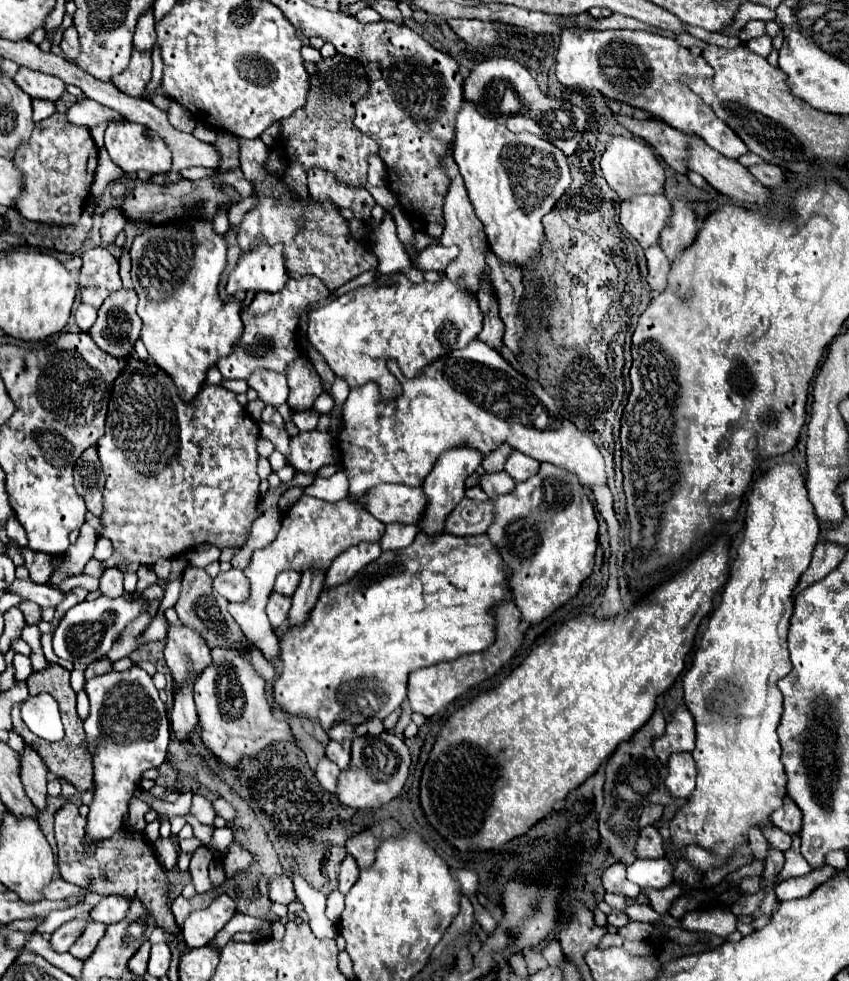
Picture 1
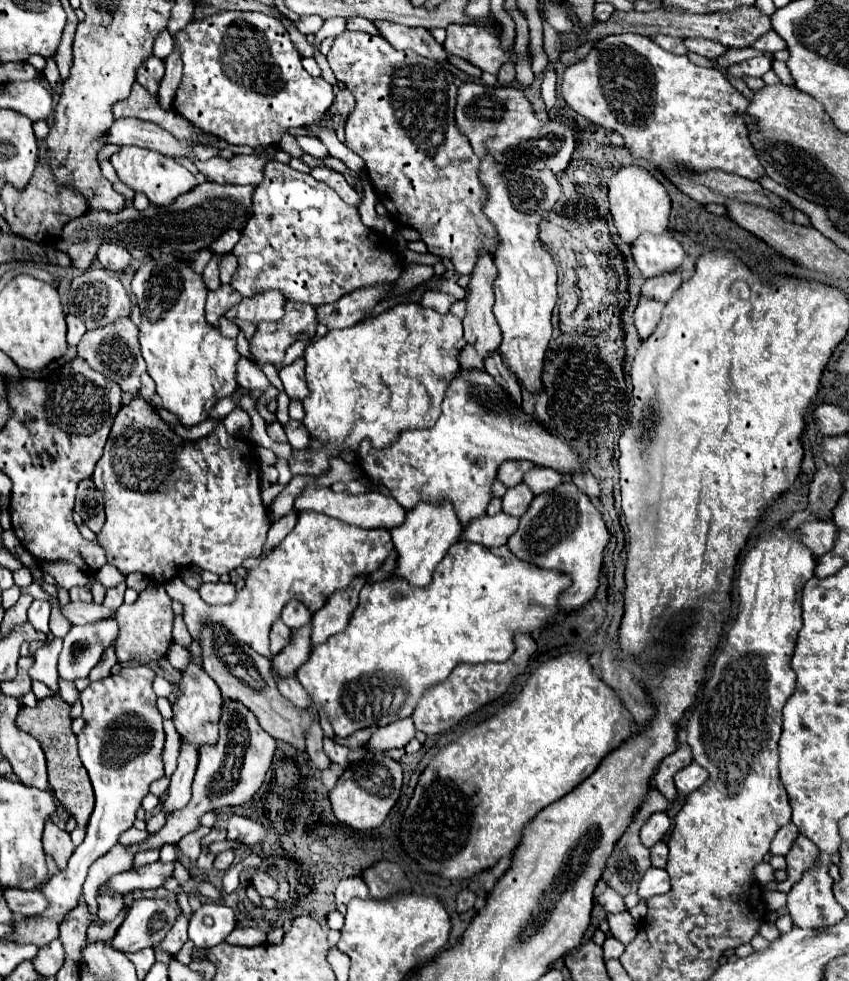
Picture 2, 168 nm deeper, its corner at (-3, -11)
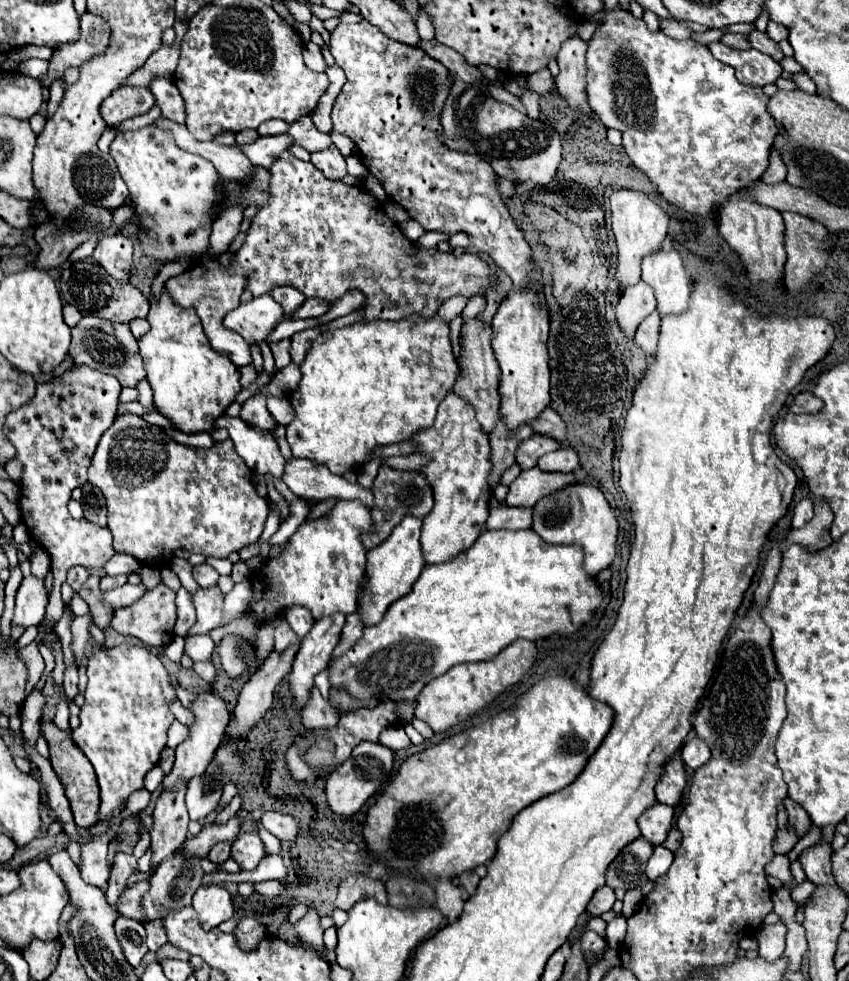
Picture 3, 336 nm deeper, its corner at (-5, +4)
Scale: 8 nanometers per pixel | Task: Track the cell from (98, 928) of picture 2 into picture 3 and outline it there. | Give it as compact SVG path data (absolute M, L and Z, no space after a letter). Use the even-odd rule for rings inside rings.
M118 852L114 856L114 868L110 872L110 880L108 880L108 888L106 888L106 900L108 904L116 904L116 900L120 898L120 892L126 886L128 876L136 870L136 858L132 854L124 854Z

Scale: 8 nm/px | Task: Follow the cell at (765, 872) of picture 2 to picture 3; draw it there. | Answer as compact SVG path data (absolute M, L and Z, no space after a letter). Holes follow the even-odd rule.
M774 856L766 864L766 874L776 876L778 880L782 880L782 884L786 888L794 886L794 878L792 878L792 872L790 872L790 860L788 860L788 856Z

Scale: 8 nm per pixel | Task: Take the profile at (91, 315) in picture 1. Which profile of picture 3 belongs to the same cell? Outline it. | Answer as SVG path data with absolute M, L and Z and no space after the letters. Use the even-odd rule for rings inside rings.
M66 304L66 306L64 306L64 310L62 310L62 314L64 314L64 320L66 320L66 324L68 324L70 328L74 328L74 326L78 324L78 320L82 318L82 314L80 314L80 310L78 310L76 306L70 306L70 304Z

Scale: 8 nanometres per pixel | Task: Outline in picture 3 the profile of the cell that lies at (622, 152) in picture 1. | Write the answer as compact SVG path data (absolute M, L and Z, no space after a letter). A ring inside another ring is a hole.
M620 190L610 196L612 210L612 232L618 246L618 262L616 262L616 280L618 280L618 296L624 294L626 288L640 282L640 262L644 256L654 254L662 248L662 240L668 230L666 212L652 202L646 194L634 190Z

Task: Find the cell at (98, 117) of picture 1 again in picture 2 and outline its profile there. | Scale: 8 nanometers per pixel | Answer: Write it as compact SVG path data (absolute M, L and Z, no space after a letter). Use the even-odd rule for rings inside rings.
M122 117L116 119L114 125L108 129L108 133L102 135L102 145L138 145L138 147L148 147L154 151L160 151L162 155L168 157L188 157L196 159L190 153L190 143L174 139L166 129L162 129L156 123L150 121L140 121L140 119L130 119Z

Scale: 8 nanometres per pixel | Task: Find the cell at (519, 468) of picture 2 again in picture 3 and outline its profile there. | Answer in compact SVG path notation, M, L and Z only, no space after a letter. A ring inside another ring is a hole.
M534 434L532 438L524 440L524 444L520 444L518 452L516 452L516 462L528 470L532 466L536 466L538 458L544 456L546 452L552 452L552 450L558 450L562 448L562 444L558 444L558 440L550 438L550 436L542 436L542 434Z

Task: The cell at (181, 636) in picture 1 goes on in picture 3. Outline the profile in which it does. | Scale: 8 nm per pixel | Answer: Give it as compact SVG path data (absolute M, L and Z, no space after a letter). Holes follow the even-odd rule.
M200 692L200 698L196 700L192 712L196 714L196 722L190 726L190 738L186 742L182 742L176 748L176 760L174 766L170 770L170 774L164 776L162 780L162 790L170 790L176 788L176 784L180 780L190 780L192 776L200 776L204 774L206 766L212 762L212 756L216 752L216 748L220 746L220 740L224 736L224 730L230 722L230 712L226 708L226 704L222 702L222 698L214 692Z

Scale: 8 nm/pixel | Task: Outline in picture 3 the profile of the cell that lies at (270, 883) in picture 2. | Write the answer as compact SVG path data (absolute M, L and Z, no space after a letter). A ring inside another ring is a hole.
M238 834L232 842L230 856L240 864L242 870L256 870L258 862L266 856L264 844L258 834Z

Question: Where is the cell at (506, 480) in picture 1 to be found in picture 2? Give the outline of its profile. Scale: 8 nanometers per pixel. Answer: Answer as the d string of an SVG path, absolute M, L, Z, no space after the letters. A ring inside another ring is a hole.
M524 483L510 487L506 491L506 495L502 497L502 511L512 517L520 517L522 511L526 511L526 507L530 505L532 497L534 497L534 493Z

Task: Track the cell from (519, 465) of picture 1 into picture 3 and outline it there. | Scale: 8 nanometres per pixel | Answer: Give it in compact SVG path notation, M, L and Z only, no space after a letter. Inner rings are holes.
M572 448L548 452L538 460L538 468L542 472L572 472L578 468L578 454Z

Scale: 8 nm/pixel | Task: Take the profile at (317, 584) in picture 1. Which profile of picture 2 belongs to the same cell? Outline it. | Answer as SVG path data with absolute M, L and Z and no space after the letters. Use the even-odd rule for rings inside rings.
M304 625L296 631L292 631L290 645L284 647L276 657L274 657L274 669L278 669L280 675L290 675L294 673L302 663L306 663L310 651L312 651L312 625Z

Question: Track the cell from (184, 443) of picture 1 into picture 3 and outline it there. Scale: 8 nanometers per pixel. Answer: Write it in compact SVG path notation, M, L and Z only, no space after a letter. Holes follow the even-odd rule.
M122 414L104 432L92 464L88 482L102 490L108 506L108 530L114 536L114 550L126 550L150 568L166 568L178 548L194 554L194 548L208 548L202 556L228 558L230 552L254 544L268 518L268 504L254 490L252 470L234 452L232 440L216 442L212 448L192 448L174 442L162 428L148 426L140 416Z

